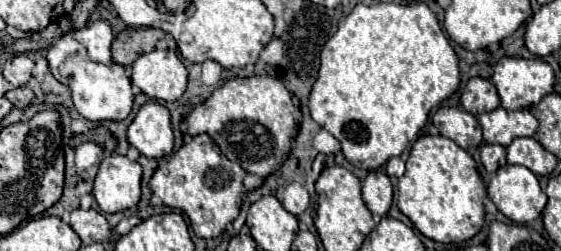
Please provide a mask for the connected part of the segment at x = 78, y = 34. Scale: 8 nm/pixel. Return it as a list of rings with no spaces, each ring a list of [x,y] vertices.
[[[103,20],[87,24],[83,30],[71,30],[57,38],[47,50],[47,62],[53,76],[71,88],[71,98],[81,116],[93,122],[123,120],[133,106],[133,84],[125,66],[119,66],[111,54],[113,32]]]

